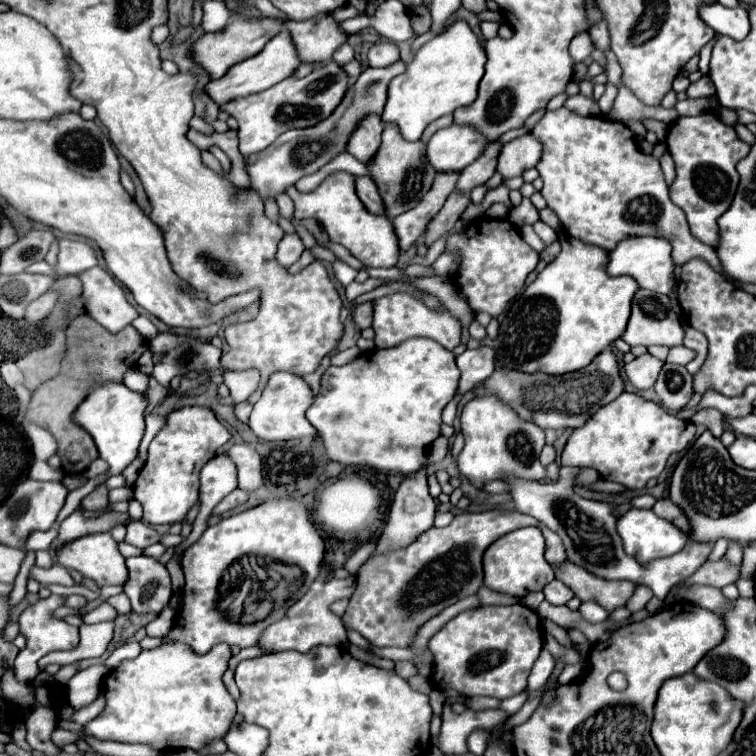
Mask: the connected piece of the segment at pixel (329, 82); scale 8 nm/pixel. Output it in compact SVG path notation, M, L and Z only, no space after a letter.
M328 62L314 68L304 78L286 78L264 92L222 104L220 110L236 118L239 150L244 156L248 156L252 152L264 150L268 144L276 140L276 136L280 136L286 130L308 128L326 120L342 102L346 88L348 88L348 74L336 62Z

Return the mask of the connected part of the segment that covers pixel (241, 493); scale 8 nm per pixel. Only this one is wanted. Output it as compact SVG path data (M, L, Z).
M236 488L234 492L230 492L216 508L214 508L214 512L212 514L224 514L224 512L228 512L228 510L232 510L232 508L236 508L238 504L244 504L248 500L248 492L246 490L240 490L240 488Z

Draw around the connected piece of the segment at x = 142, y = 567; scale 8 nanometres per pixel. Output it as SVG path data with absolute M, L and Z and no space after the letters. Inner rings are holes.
M150 556L128 558L126 566L130 576L124 584L124 594L130 598L132 610L140 614L162 612L172 596L166 566Z

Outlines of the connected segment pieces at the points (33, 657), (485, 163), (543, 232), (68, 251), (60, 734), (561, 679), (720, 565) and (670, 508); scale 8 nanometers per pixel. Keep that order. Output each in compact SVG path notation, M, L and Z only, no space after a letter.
M48 596L46 600L40 600L40 602L36 602L34 606L30 606L30 608L26 608L24 612L22 612L22 616L20 616L20 632L26 636L26 640L28 640L28 644L26 644L26 648L18 654L18 658L16 658L16 662L14 662L14 672L16 672L16 678L18 680L22 680L22 682L32 682L34 678L36 678L36 674L38 674L38 666L36 666L36 662L44 656L44 654L48 654L48 652L52 652L52 650L72 650L72 648L76 648L78 646L78 642L80 642L80 638L78 638L78 628L76 626L68 626L64 620L54 620L52 618L52 612L58 608L58 606L62 606L62 596Z
M500 142L486 144L486 148L480 154L480 158L476 158L474 164L468 164L460 172L460 178L456 182L456 188L458 190L464 190L464 192L470 192L472 188L482 186L494 174L494 168L496 168L496 160L498 160L500 150L502 150L502 144Z
M538 220L536 224L534 224L534 232L544 240L544 244L552 244L552 242L556 242L556 232L548 226L548 224L544 224L542 220Z
M60 240L60 254L58 262L50 266L48 262L36 262L28 268L28 272L38 272L38 274L48 274L52 278L64 278L70 274L82 274L86 268L96 266L96 256L94 250L86 242L78 240Z
M54 728L52 732L52 742L62 748L64 744L70 744L70 742L76 742L76 738L80 738L76 732L68 732L68 730L60 730L60 728Z
M579 664L566 665L559 675L557 682L561 685L568 684L580 676L581 670L582 668Z
M726 560L718 562L706 562L692 578L686 580L686 584L706 584L706 586L716 586L722 588L730 584L730 580L738 578L738 568L732 568Z
M668 498L656 500L656 504L652 506L652 512L656 512L656 516L672 522L676 528L688 532L688 520L684 520L684 514L680 512L680 508L676 508L676 504L672 504Z

